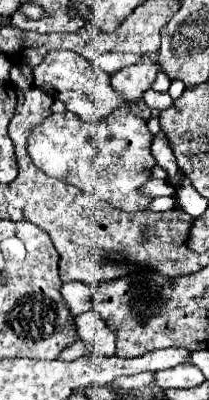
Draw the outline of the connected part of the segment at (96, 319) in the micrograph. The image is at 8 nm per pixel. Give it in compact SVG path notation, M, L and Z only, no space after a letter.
M95 310L75 316L75 328L79 340L85 342L87 354L99 356L113 356L115 354L115 334L107 328Z

